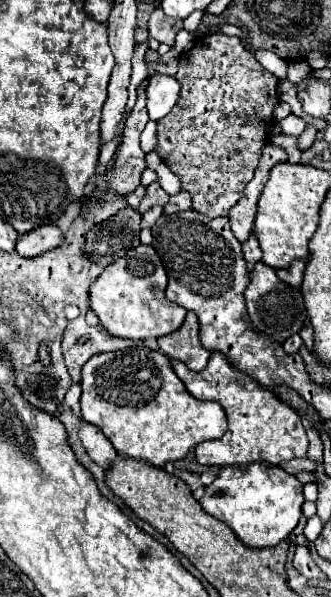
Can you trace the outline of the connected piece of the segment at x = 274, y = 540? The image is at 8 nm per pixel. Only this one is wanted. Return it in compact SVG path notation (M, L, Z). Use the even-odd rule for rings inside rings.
M269 463L247 465L247 469L223 467L199 499L201 507L215 519L227 523L247 547L275 547L285 541L299 523L303 501L303 483Z

